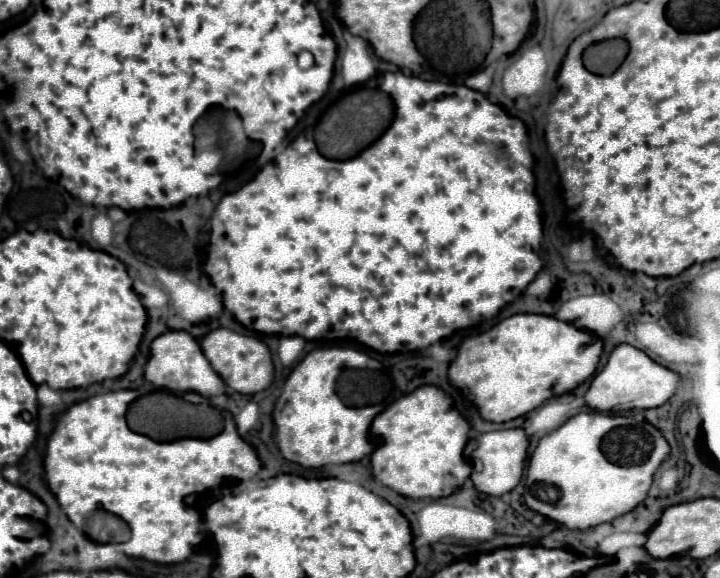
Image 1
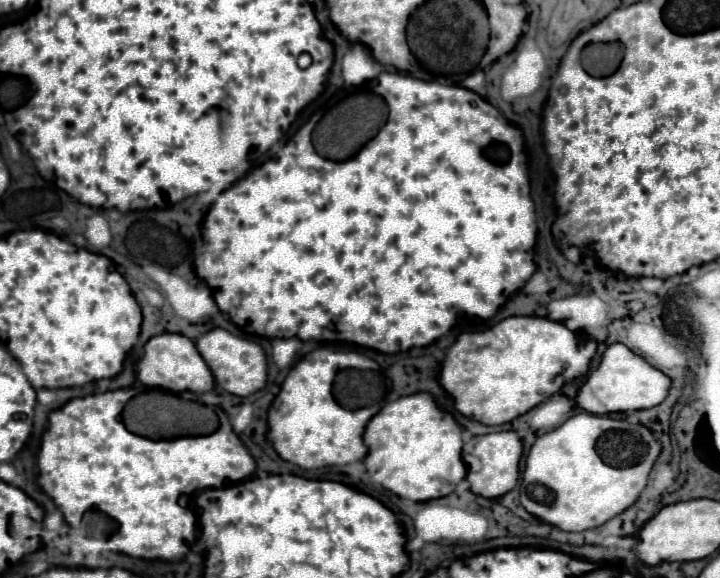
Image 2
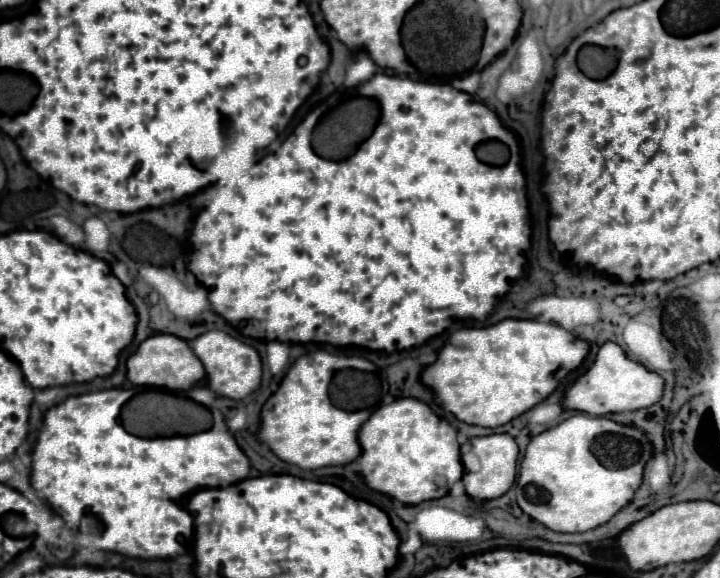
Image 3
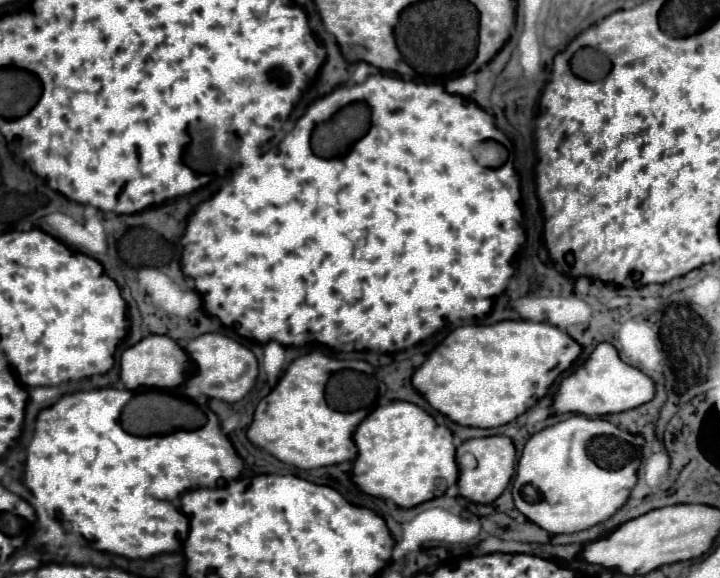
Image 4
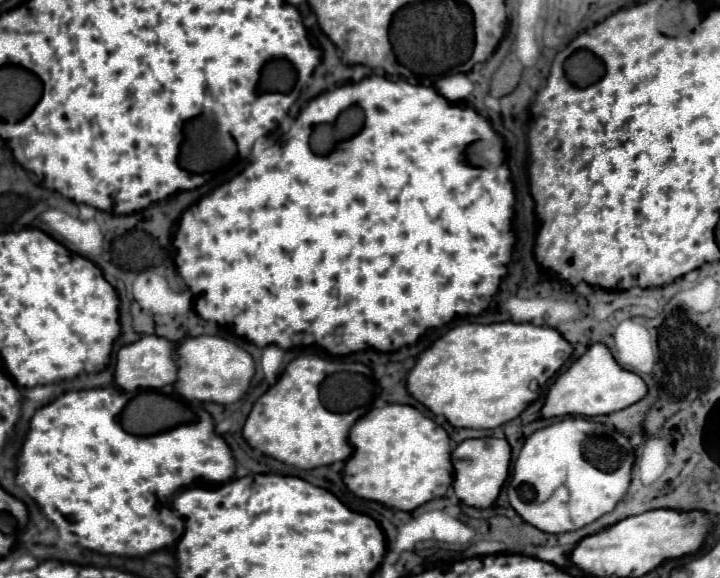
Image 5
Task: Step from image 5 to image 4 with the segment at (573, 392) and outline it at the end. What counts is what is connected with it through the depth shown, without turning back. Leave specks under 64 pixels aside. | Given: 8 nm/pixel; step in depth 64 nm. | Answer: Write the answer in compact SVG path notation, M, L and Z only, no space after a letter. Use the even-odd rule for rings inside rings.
M602 342L596 346L592 356L580 368L576 368L574 374L562 380L562 384L556 390L552 408L558 414L576 412L584 416L604 416L604 414L638 408L650 402L654 398L654 392L656 392L656 386L650 376L622 362L622 358L618 356L618 350L610 342Z

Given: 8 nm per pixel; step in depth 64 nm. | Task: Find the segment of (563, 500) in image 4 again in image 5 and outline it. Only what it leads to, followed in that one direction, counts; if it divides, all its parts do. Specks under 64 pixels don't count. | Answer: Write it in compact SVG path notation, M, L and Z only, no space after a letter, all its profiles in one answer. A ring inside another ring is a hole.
M578 416L560 420L552 426L536 430L522 446L520 456L514 462L512 476L506 482L510 504L528 524L540 528L542 532L562 534L562 532L584 528L594 520L598 520L600 516L612 512L616 504L622 500L622 496L628 492L628 486L632 482L630 478L632 478L634 460L636 454L634 454L632 440L626 438L616 428Z

